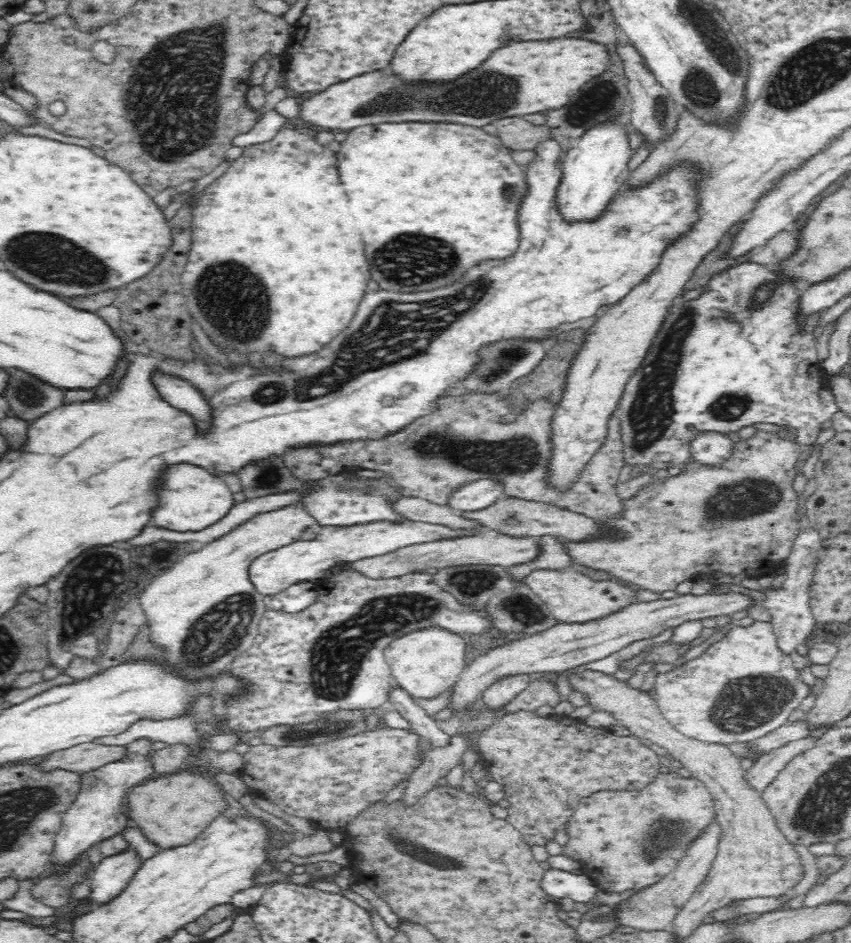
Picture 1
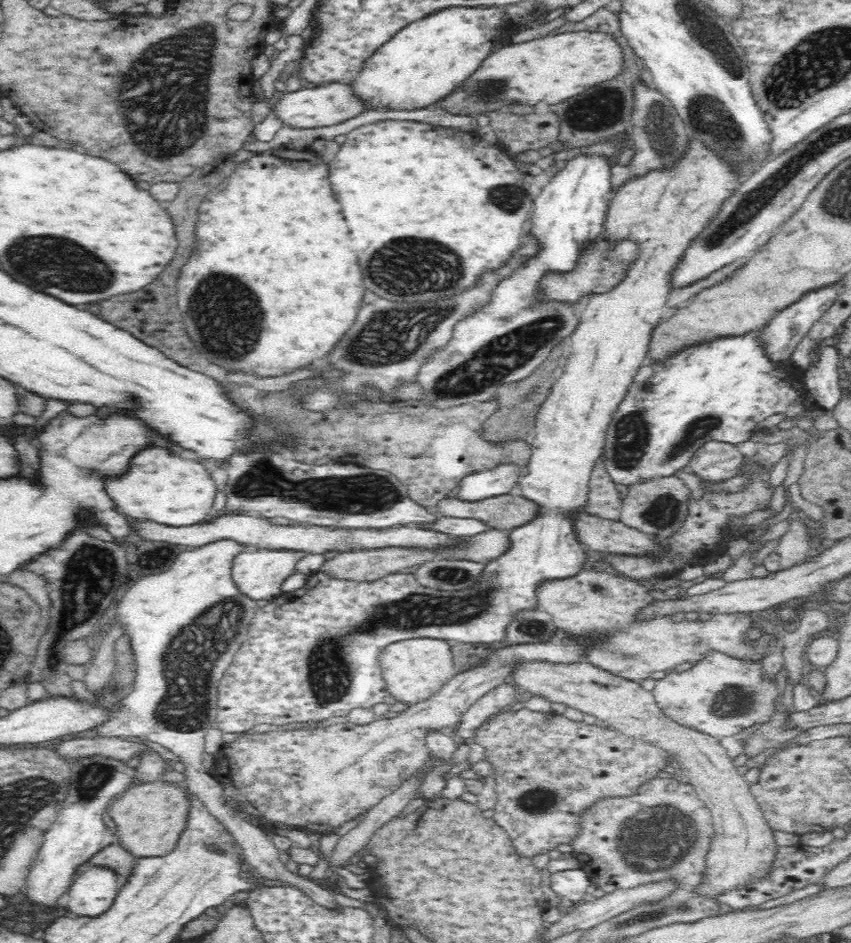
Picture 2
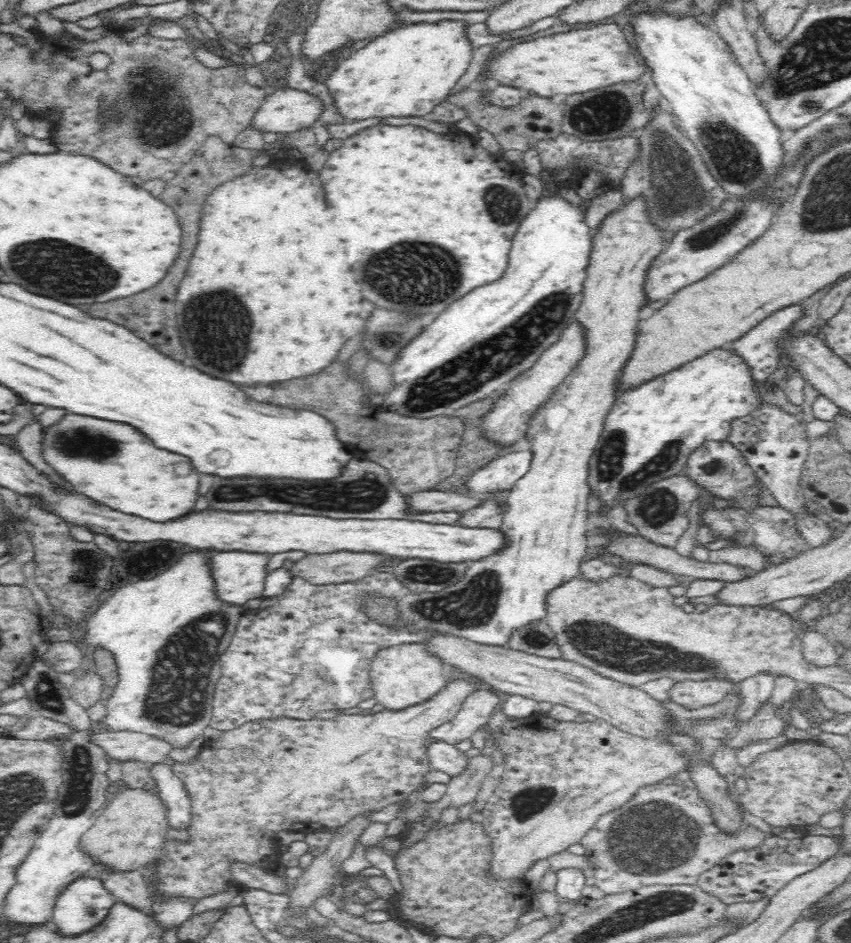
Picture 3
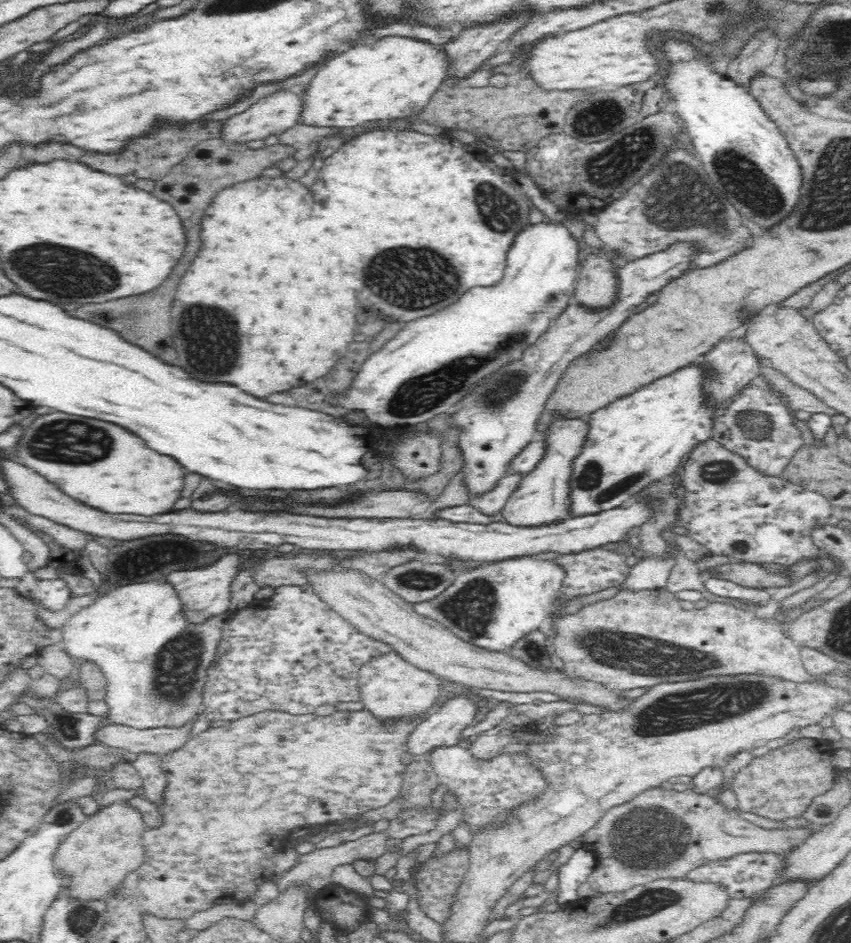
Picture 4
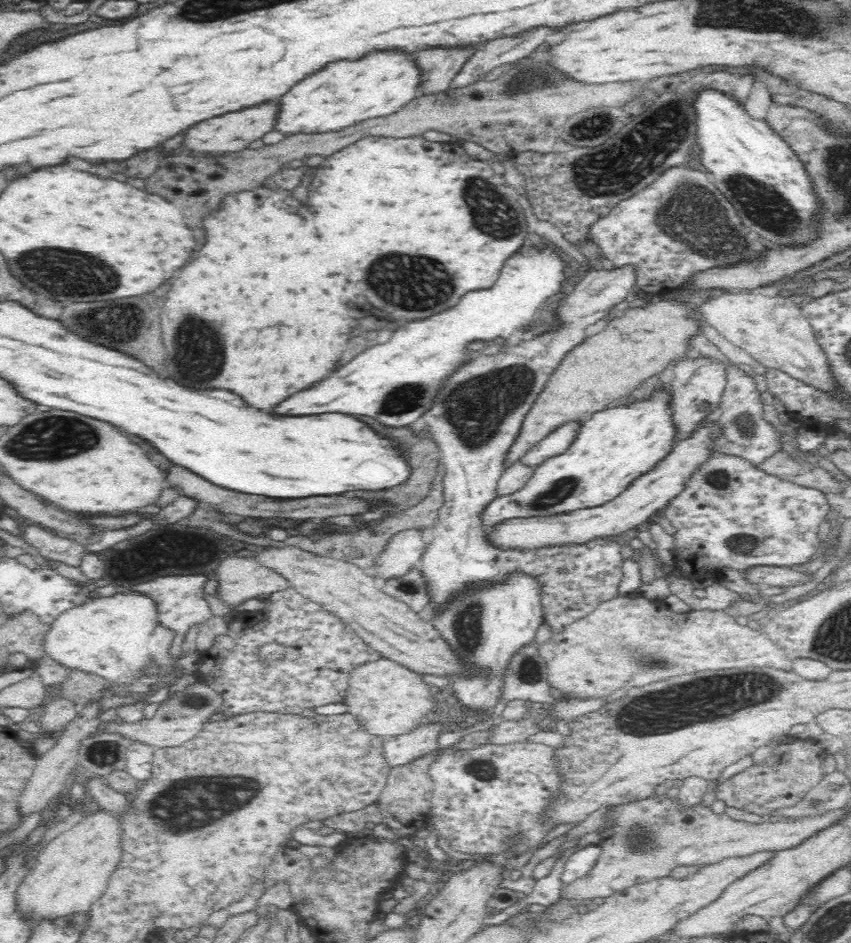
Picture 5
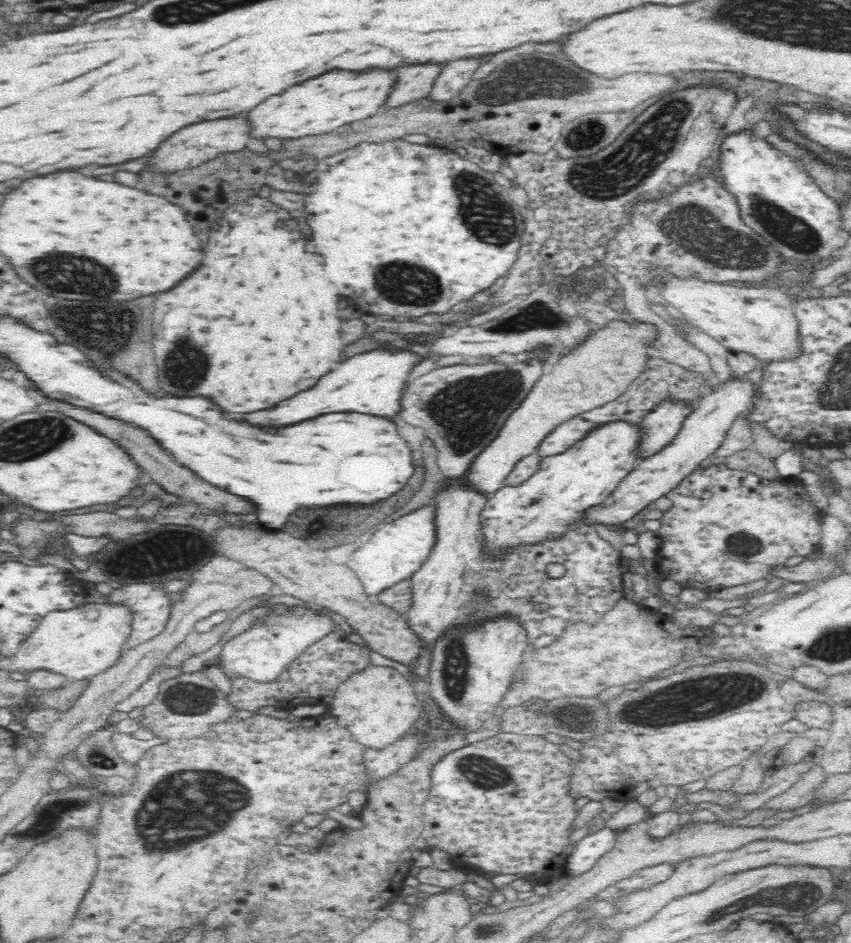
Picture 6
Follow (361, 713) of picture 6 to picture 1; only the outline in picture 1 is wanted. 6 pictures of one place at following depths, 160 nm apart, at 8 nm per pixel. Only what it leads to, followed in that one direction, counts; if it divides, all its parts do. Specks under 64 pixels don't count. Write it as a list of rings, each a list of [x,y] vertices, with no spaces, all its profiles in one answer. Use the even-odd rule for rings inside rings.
[[[441,628],[416,630],[397,638],[384,649],[384,658],[390,667],[390,678],[396,680],[403,692],[412,698],[436,698],[447,692],[466,666],[466,642],[462,636]]]

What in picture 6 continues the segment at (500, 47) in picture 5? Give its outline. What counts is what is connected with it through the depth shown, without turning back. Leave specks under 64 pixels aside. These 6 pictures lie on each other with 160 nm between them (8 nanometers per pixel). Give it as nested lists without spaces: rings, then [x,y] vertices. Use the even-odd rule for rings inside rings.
[[[456,60],[444,64],[430,87],[427,98],[430,102],[446,102],[454,98],[472,80],[474,70],[476,60]]]

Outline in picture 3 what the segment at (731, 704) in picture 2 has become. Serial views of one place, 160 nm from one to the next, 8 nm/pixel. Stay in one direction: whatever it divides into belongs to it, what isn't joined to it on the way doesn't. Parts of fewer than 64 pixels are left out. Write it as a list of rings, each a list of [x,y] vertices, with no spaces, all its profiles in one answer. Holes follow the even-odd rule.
[[[714,678],[714,680],[704,680],[704,682],[692,682],[691,680],[676,682],[668,690],[668,695],[670,699],[694,709],[718,702],[721,696],[728,691],[739,693],[736,683]]]

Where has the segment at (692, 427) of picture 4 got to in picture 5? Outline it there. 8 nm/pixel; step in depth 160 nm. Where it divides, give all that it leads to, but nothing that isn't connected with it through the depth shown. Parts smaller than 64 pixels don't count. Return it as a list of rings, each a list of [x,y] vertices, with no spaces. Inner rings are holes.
[[[658,390],[648,400],[638,400],[632,404],[614,404],[602,412],[594,413],[590,420],[583,422],[582,428],[578,430],[576,441],[566,452],[550,458],[544,464],[536,467],[532,478],[520,490],[512,494],[498,495],[484,509],[483,524],[490,529],[509,519],[560,516],[610,502],[634,478],[648,472],[652,466],[656,466],[656,462],[660,462],[666,454],[670,454],[672,443],[677,441],[673,436],[671,412],[667,407],[668,393],[667,390]]]

